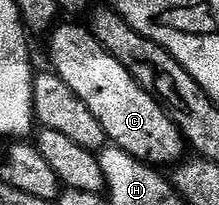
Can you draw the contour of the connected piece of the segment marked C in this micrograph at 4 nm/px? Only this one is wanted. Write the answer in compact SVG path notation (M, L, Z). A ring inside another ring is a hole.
M55 25L49 35L49 37L51 36L50 62L54 65L51 66L53 73L58 74L64 80L64 84L68 84L68 88L72 88L72 92L76 92L76 96L80 96L80 100L84 100L84 104L88 104L88 112L92 112L92 116L96 116L96 120L100 120L107 139L124 152L128 152L133 158L138 158L141 162L155 168L166 168L162 166L168 165L167 167L169 167L171 164L177 163L183 157L184 139L174 121L162 109L161 102L157 102L132 77L128 68L124 68L124 64L120 64L120 60L116 60L94 39L93 33L87 27L85 30L82 26L62 25Z

